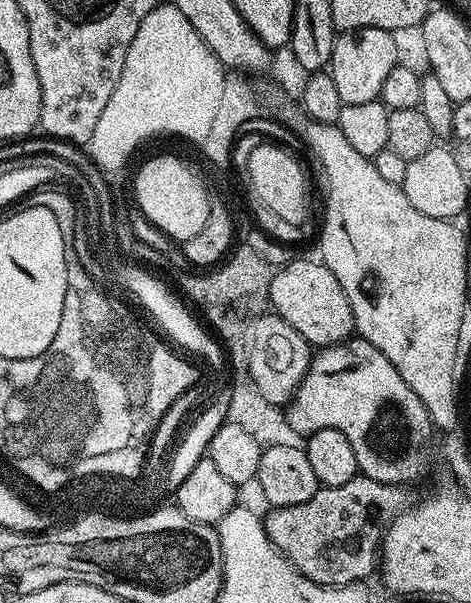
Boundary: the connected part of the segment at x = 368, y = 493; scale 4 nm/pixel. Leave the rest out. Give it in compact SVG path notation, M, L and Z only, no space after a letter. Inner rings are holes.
M357 476L348 479L348 483L340 483L340 487L319 487L316 495L312 495L312 499L308 499L308 503L298 503L296 507L280 507L279 509L271 508L270 514L265 514L264 524L266 526L266 534L271 543L279 549L285 557L294 564L296 571L300 571L300 575L304 575L308 579L312 579L317 585L352 585L355 583L365 582L365 577L375 576L376 570L380 565L380 550L382 548L382 536L386 534L389 527L404 510L408 508L408 500L406 501L405 488L396 485L385 485L371 477Z

